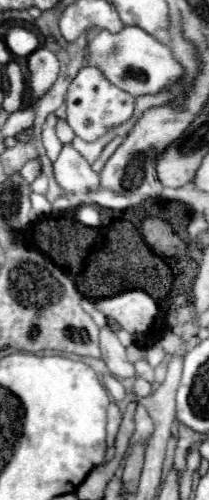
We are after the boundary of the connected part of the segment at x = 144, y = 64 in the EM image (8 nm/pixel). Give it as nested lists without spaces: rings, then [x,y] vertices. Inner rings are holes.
[[[123,27],[115,35],[109,31],[101,31],[93,39],[89,39],[87,55],[89,61],[97,65],[111,83],[115,83],[119,89],[127,91],[133,97],[167,91],[185,73],[183,65],[173,57],[169,47],[165,47],[163,43],[159,43],[155,37],[151,37],[139,27]]]

